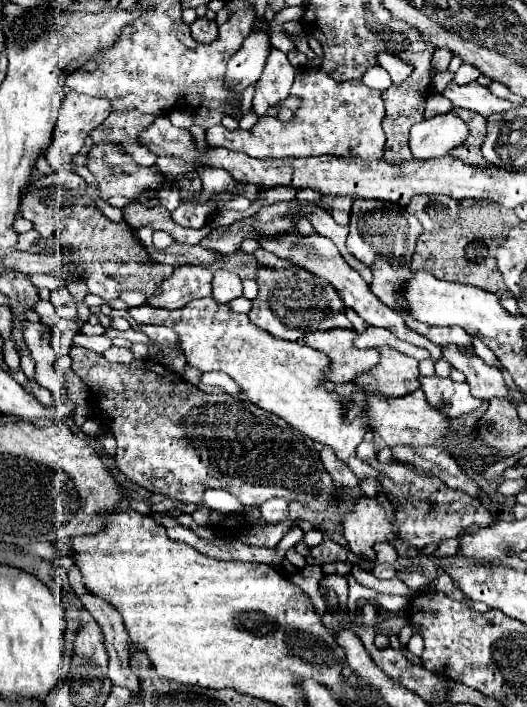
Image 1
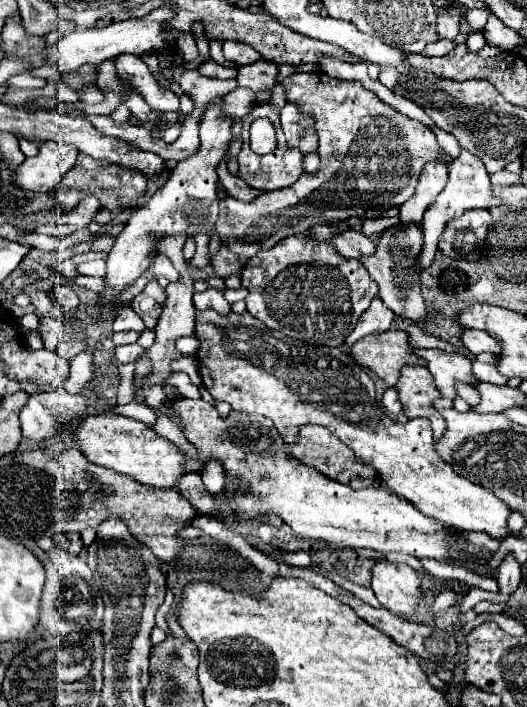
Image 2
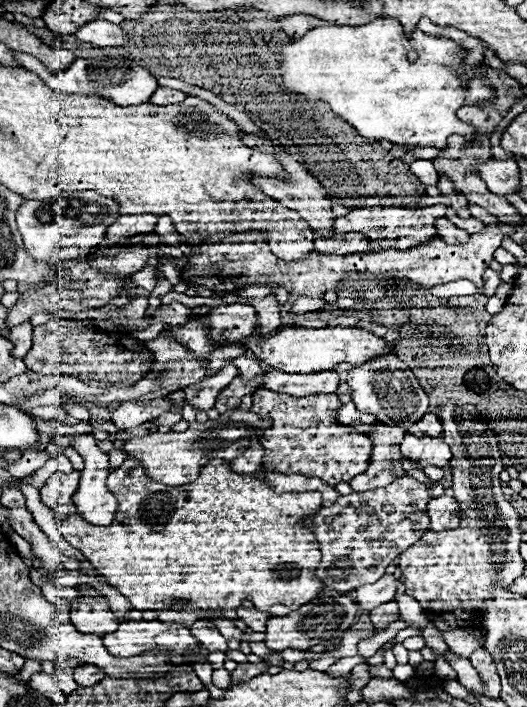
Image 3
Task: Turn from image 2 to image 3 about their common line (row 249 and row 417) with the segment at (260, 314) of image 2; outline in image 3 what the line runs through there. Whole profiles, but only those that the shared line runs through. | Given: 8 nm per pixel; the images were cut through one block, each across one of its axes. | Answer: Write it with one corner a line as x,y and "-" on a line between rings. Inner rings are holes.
258,390
252,394
252,400
250,410
262,418
272,418
274,422
274,426
260,438
260,444
264,446
264,468
272,468
272,472
320,476
332,486
350,482
368,468
372,442
368,436
356,432
354,426
342,426
336,422
336,410
340,408
336,394
308,394
298,398
272,390

